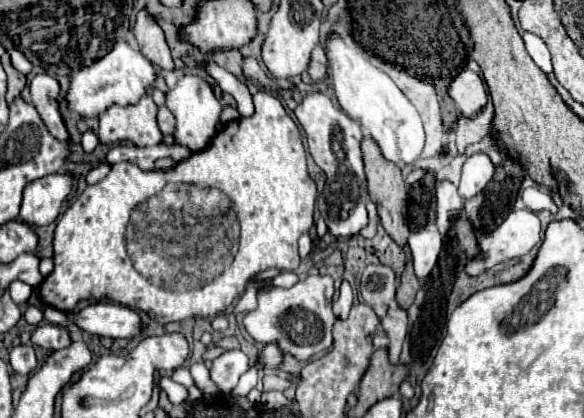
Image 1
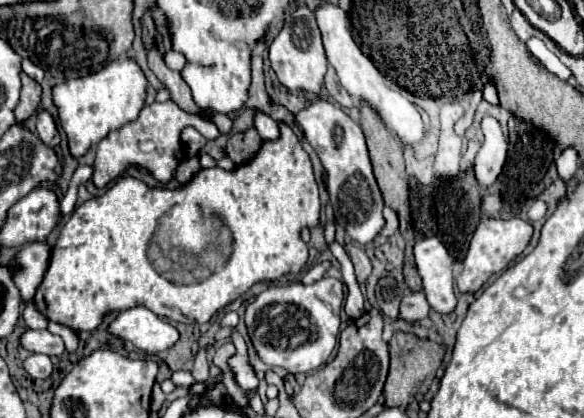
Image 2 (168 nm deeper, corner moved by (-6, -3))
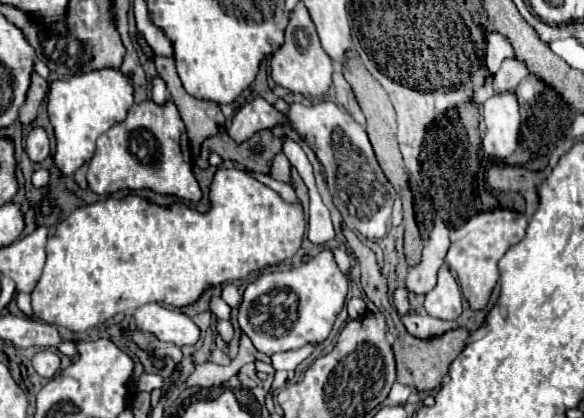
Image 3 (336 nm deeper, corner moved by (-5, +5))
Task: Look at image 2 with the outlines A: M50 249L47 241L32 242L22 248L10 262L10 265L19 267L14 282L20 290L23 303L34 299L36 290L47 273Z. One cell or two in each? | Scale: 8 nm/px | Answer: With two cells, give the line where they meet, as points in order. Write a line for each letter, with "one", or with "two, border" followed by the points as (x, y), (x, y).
A: one

